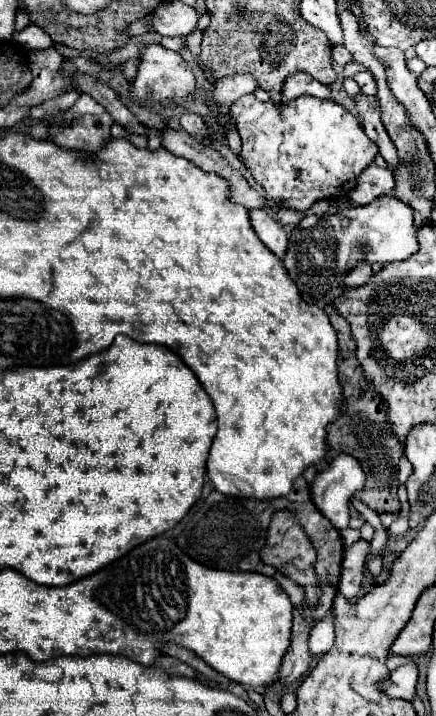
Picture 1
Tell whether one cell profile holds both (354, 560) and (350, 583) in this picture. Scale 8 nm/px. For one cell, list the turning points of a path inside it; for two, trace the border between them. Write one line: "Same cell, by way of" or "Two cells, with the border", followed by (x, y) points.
Same cell, by way of (353, 574), (344, 582)

